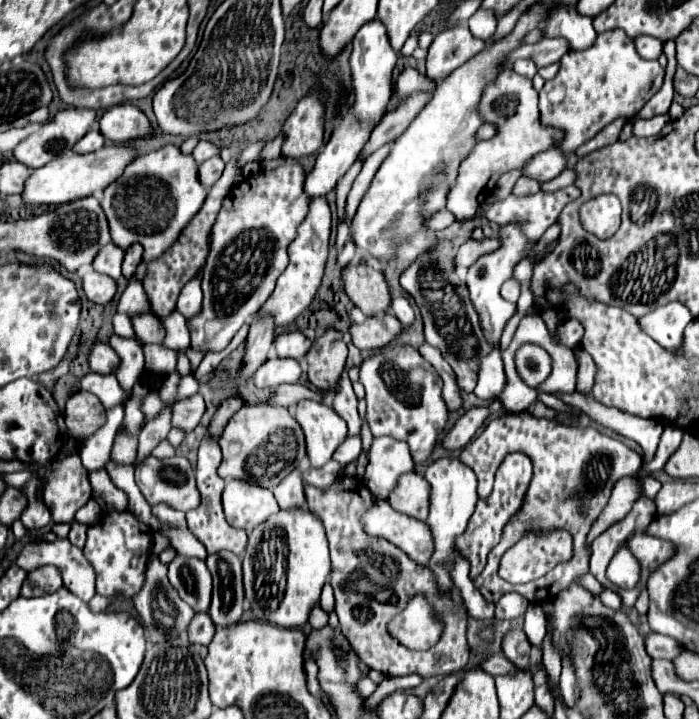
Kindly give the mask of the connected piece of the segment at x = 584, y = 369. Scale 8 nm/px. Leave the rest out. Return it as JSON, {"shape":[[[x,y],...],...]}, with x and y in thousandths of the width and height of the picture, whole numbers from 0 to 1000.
{"shape":[[[830,484],[824,490],[824,498],[830,503],[824,540],[827,542],[847,542],[847,534],[850,534],[850,503],[844,503],[844,492],[838,492],[835,484]]]}

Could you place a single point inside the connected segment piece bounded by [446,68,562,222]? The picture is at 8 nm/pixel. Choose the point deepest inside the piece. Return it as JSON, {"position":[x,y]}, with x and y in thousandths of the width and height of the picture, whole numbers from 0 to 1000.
{"position":[730,143]}

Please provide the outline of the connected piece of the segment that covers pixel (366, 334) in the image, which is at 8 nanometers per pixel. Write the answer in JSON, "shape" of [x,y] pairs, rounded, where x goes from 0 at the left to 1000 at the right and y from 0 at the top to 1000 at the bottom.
{"shape":[[[549,434],[549,437],[535,437],[526,439],[518,451],[504,448],[501,451],[501,467],[504,478],[512,487],[535,487],[558,478],[564,467],[572,462],[572,448],[564,437]]]}

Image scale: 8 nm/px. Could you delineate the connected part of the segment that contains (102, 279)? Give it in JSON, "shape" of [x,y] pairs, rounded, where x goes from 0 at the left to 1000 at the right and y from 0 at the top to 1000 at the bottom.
{"shape":[[[126,378],[117,384],[120,412],[134,423],[155,423],[166,409],[166,392],[140,378]]]}

